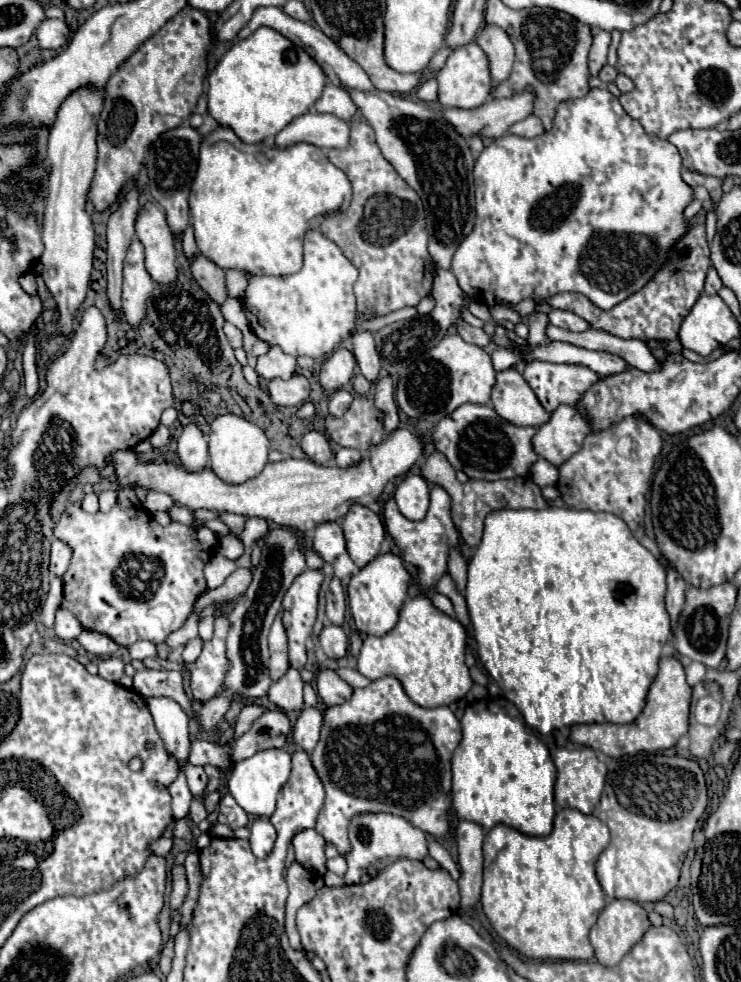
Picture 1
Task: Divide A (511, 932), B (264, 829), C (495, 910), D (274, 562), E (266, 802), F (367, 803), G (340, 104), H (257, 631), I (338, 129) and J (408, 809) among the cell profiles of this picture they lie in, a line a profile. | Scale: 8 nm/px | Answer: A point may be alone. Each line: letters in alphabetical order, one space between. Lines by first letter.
A C
B
D H
E
F J
G
I

